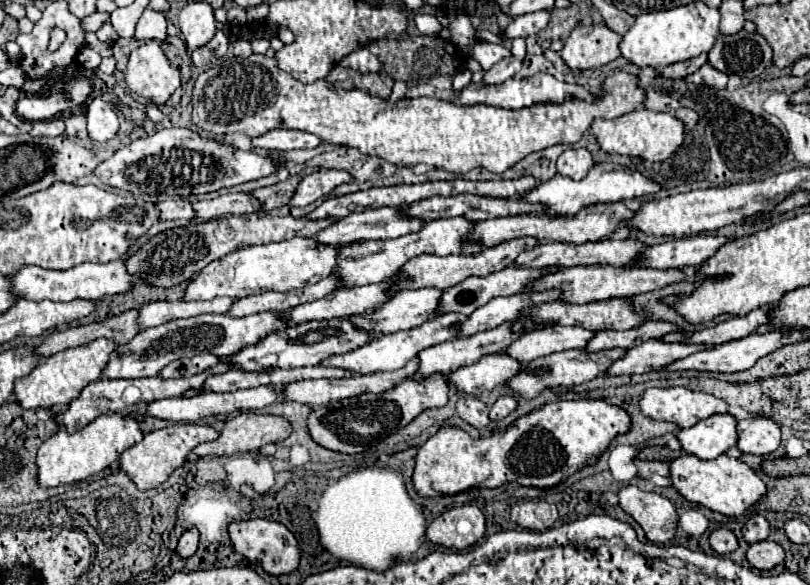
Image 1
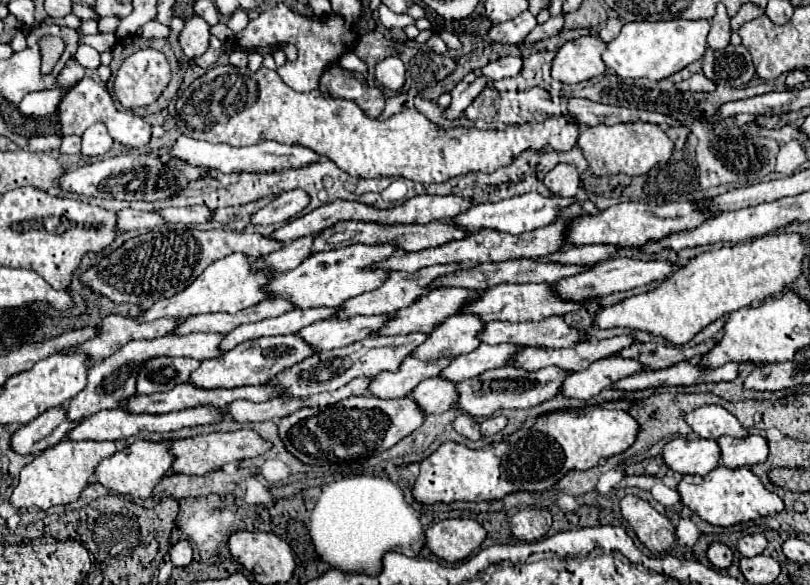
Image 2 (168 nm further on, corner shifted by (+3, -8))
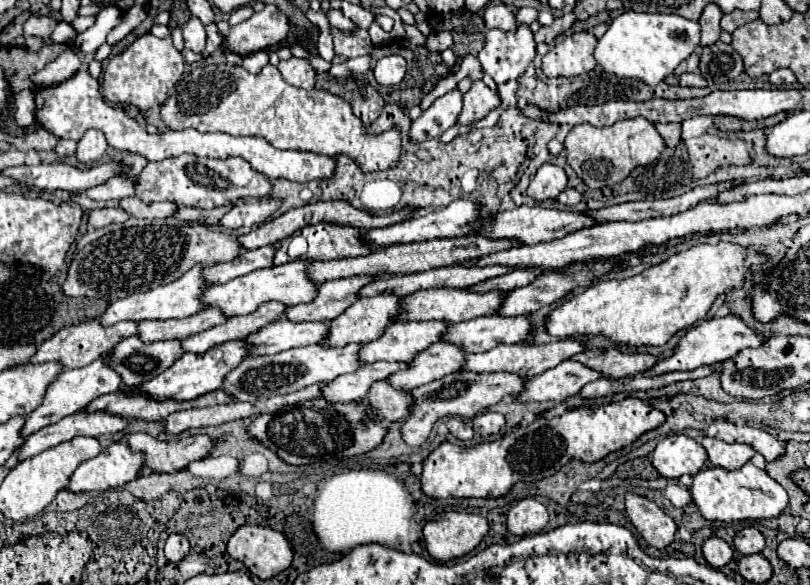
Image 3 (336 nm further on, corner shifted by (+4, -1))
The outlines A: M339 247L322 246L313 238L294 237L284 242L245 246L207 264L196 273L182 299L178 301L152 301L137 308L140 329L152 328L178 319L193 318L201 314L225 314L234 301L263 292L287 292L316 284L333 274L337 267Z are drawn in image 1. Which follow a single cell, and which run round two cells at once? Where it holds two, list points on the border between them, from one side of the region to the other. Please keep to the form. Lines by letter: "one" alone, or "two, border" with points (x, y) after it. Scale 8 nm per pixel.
A: two, border (180, 300), (209, 300), (217, 296), (232, 297), (235, 300)

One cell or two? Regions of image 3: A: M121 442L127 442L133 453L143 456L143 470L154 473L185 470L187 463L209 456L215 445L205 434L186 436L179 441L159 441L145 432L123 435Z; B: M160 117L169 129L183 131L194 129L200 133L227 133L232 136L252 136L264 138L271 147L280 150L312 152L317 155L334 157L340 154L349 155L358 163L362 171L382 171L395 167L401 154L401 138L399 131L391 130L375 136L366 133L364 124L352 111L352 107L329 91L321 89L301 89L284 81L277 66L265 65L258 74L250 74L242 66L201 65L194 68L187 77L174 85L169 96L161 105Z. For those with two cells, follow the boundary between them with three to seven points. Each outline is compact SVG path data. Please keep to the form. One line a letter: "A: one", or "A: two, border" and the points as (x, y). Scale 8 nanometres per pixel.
A: one
B: one

